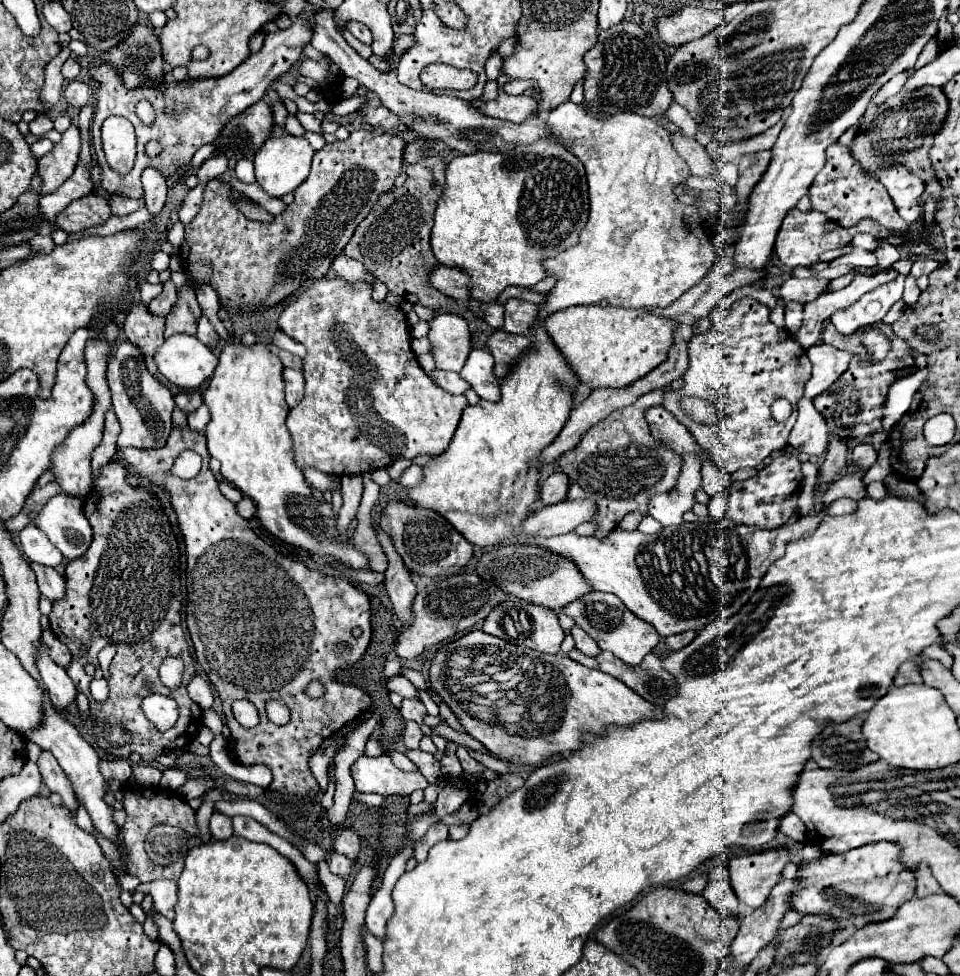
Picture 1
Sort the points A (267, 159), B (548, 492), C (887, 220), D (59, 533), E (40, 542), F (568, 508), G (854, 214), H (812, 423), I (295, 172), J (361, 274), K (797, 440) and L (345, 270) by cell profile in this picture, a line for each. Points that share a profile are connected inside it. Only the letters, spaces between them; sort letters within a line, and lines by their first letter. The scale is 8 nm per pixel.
A I
B
C G
D
E
F
H K
J L

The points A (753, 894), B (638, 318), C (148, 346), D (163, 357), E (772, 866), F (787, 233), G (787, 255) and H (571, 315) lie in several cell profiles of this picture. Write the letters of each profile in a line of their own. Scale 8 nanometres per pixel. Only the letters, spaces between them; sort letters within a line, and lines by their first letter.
A E
B H
C
D
F G

